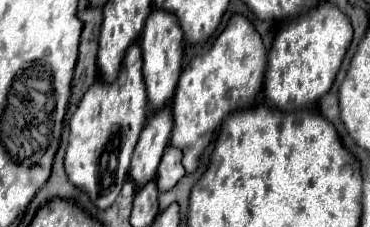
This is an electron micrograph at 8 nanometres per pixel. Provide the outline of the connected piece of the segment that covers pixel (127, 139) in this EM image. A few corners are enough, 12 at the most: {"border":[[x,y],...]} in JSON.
{"border":[[141,49],[69,127],[69,183],[107,209],[147,121]]}

